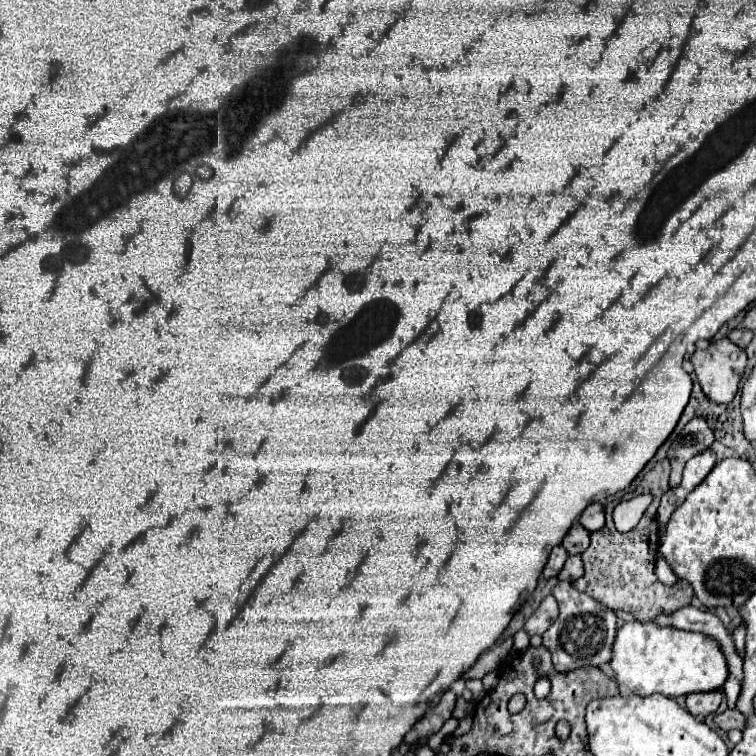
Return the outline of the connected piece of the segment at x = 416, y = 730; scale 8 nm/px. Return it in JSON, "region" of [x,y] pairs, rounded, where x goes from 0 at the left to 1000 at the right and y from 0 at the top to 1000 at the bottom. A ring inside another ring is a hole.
{"region":[[[598,913],[587,915],[587,923],[582,923],[579,931],[574,931],[571,937],[566,937],[566,942],[545,960],[545,966],[537,971],[537,981],[548,984],[553,979],[563,979],[569,971],[577,971],[587,955],[598,947],[603,931],[603,918]]]}

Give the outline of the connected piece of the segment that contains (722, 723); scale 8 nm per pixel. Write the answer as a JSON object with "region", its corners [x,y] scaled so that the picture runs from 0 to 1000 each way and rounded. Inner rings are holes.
{"region":[[[960,939],[958,944],[950,944],[947,950],[947,958],[955,963],[955,966],[968,966],[968,963],[974,963],[974,966],[984,966],[987,963],[987,950],[984,950],[984,944],[981,942],[976,942],[976,939]]]}

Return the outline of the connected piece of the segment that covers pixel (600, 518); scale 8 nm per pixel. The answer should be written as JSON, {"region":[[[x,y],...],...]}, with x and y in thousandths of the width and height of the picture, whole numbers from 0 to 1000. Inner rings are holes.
{"region":[[[794,664],[780,667],[780,669],[767,680],[765,690],[767,690],[775,701],[780,701],[780,704],[794,701],[794,698],[799,696],[799,669],[796,669]]]}

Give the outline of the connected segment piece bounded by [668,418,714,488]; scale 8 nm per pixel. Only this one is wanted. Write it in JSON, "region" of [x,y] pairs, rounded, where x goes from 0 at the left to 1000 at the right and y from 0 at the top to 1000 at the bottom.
{"region":[[[918,553],[905,563],[905,569],[892,579],[892,585],[886,587],[886,595],[884,595],[884,608],[889,614],[886,646],[894,646],[899,640],[905,614],[915,603],[937,595],[942,585],[944,585],[944,574],[929,553]]]}

